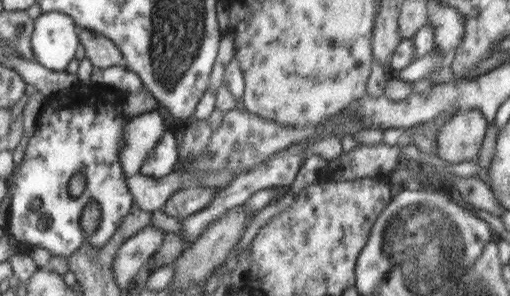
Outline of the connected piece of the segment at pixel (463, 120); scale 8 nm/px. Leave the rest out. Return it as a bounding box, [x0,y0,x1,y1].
[434,109,488,164]

